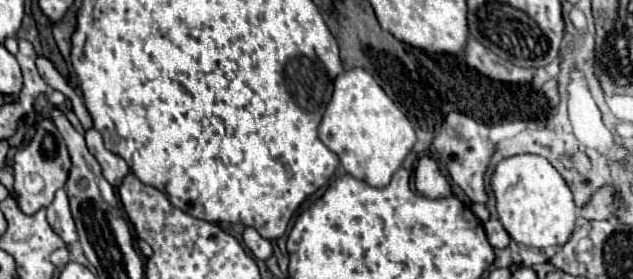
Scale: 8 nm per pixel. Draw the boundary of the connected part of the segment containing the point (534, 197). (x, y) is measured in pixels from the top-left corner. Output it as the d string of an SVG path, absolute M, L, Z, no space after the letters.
M520 154L502 160L492 174L496 210L506 232L524 246L550 248L562 246L574 232L574 200L564 178L542 156Z

